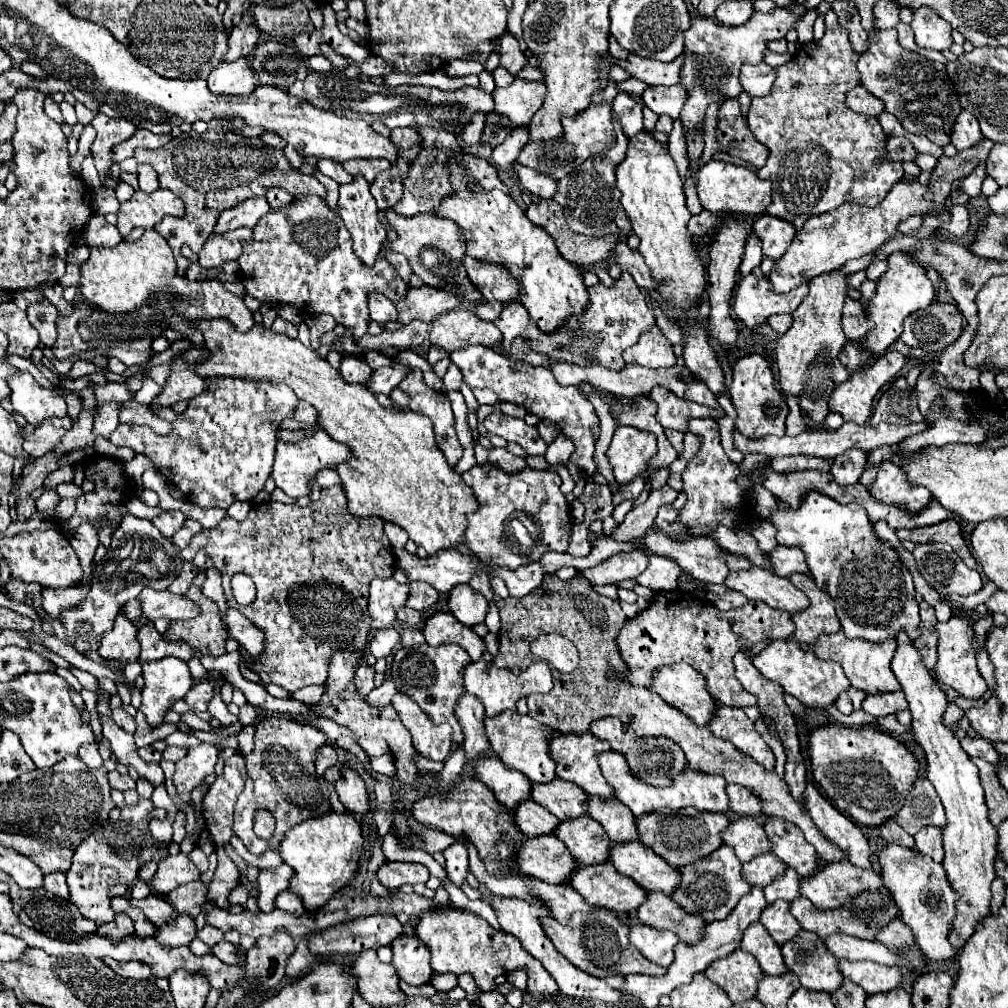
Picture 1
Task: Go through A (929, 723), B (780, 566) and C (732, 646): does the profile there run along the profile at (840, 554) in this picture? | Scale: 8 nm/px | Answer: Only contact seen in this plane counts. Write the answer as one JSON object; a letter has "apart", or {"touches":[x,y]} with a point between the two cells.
{"A":{"touches":[906,634]},"B":{"touches":[801,549]},"C":"apart"}

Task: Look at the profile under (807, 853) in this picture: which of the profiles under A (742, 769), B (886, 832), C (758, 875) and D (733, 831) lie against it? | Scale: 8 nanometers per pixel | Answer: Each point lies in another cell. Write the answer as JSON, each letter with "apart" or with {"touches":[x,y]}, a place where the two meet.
{"A":{"touches":[798,828]},"B":"apart","C":{"touches":[779,858]},"D":{"touches":[766,836]}}

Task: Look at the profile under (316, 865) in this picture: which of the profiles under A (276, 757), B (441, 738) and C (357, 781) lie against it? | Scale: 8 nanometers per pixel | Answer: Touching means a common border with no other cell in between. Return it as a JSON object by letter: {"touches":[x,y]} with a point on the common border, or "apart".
{"A":{"touches":[298,823]},"B":"apart","C":{"touches":[353,813]}}

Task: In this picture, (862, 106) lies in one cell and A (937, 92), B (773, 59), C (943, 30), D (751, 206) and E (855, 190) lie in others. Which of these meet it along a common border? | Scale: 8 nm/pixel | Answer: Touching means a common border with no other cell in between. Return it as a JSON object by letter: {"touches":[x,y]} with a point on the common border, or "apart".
{"A":{"touches":[875,95]},"B":"apart","C":"apart","D":"apart","E":{"touches":[855,110]}}

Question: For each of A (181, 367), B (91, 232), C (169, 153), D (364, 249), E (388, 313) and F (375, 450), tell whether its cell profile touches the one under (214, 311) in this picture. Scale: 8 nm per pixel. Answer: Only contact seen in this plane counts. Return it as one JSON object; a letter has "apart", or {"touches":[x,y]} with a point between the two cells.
{"A":"apart","B":{"touches":[106,246]},"C":{"touches":[171,249]},"D":"apart","E":"apart","F":{"touches":[228,320]}}

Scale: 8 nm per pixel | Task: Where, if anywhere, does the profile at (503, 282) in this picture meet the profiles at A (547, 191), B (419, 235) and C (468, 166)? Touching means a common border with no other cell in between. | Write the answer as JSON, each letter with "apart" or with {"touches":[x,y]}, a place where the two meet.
{"A":"apart","B":{"touches":[468,278]},"C":{"touches":[500,266]}}

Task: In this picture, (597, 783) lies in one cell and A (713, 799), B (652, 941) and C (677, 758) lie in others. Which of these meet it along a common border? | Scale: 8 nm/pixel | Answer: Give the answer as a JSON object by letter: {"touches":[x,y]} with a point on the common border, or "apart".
{"A":{"touches":[602,773]},"B":"apart","C":{"touches":[600,739]}}

